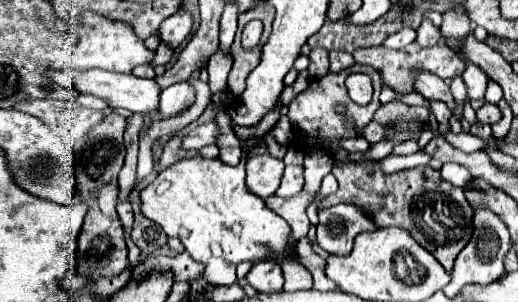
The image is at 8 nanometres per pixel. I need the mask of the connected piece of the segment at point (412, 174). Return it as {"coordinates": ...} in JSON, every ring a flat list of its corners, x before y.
{"coordinates":[[352,161,334,163,332,169,338,179,338,191,326,197,320,207,336,203,352,203,366,209,378,227,406,229,424,249,428,249,446,271,452,271,456,255,470,241,472,233,472,207,460,187,452,187,440,177,440,171,430,167,414,167,392,175,382,173,378,167,360,165]]}

